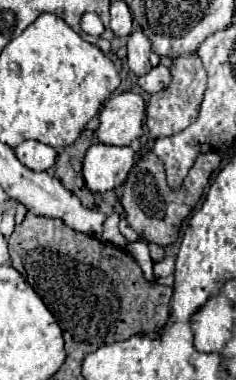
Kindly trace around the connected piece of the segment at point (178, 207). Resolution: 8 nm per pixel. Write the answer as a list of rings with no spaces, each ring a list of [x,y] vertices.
[[[146,153],[144,159],[138,159],[136,165],[132,167],[126,185],[124,185],[124,197],[122,197],[122,205],[126,211],[126,221],[130,223],[130,227],[144,237],[150,243],[156,243],[160,247],[166,247],[170,243],[174,243],[180,235],[180,227],[182,221],[194,211],[194,207],[200,203],[204,189],[210,183],[212,173],[220,167],[220,155],[218,153],[206,153],[200,155],[196,159],[196,163],[192,165],[188,177],[184,179],[182,187],[178,191],[172,191],[166,185],[166,177],[164,177],[164,169],[162,169],[162,161],[152,155]]]

